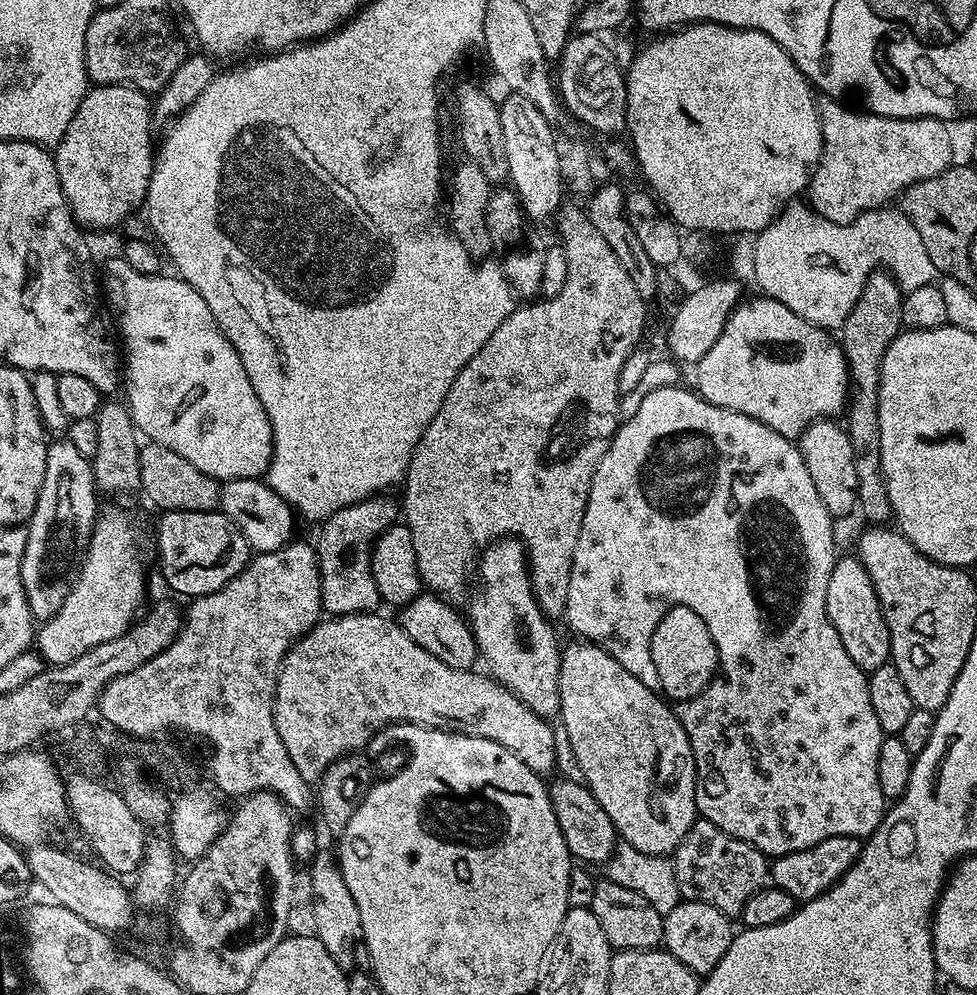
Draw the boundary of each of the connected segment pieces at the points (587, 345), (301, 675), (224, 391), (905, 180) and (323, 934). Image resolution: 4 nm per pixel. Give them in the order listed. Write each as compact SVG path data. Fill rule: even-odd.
M565 203L555 217L554 225L564 235L562 247L566 254L566 282L556 296L540 298L533 308L517 306L511 314L486 338L482 350L462 366L462 370L454 378L438 414L426 426L414 454L410 458L408 472L404 475L402 489L404 488L404 504L402 500L402 520L408 525L410 538L414 542L416 565L420 575L421 585L427 591L444 598L448 602L457 602L464 596L468 588L468 575L474 572L474 565L484 549L493 541L503 537L515 537L527 552L527 561L531 569L533 590L537 602L546 617L558 618L564 616L566 594L570 594L570 566L574 562L574 546L578 546L578 530L582 530L582 518L586 510L586 502L590 494L590 482L596 469L597 457L592 456L592 444L600 440L600 408L607 404L615 405L622 393L618 390L618 374L622 370L622 362L636 351L641 343L640 335L644 332L644 308L646 301L634 290L634 282L630 282L630 274L622 270L622 262L618 262L614 250L602 238L602 230L594 227L590 222L587 211L575 208L574 205Z
M359 612L349 616L321 619L284 655L276 676L276 703L273 706L277 736L286 754L309 782L319 781L324 771L341 759L343 752L367 749L377 732L390 724L424 724L427 728L462 730L467 736L490 738L498 746L506 746L530 770L544 778L556 764L556 736L552 724L540 717L508 691L491 675L469 670L463 672L438 662L434 654L422 650L400 629L395 619L387 620L376 612Z
M120 254L110 257L104 268L102 264L102 292L111 315L114 320L116 315L120 323L118 336L124 351L122 392L128 395L126 403L136 431L151 443L182 454L190 466L198 466L202 474L210 474L221 482L263 477L272 461L272 427L262 402L258 402L258 394L254 394L254 386L250 386L250 378L246 378L242 358L238 358L238 350L222 334L202 294L179 275L164 275L138 274Z
M824 98L816 105L822 126L824 149L820 151L820 161L810 173L806 200L822 218L830 222L849 224L863 212L891 205L914 182L934 178L953 167L952 136L948 133L949 125L945 121L934 120L931 116L911 120L875 116L867 110L855 112L844 104L847 103L836 98Z
M317 851L313 856L310 867L310 890L312 892L312 922L313 933L317 940L326 947L326 952L334 958L340 969L349 971L355 967L354 954L358 952L361 939L361 919L358 915L358 906L354 906L353 895L346 887L341 876L337 861L324 852ZM354 964L354 965L353 965Z

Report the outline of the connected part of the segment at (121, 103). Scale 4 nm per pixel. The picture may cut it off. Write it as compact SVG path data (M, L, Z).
M102 84L93 87L82 98L82 102L78 106L78 110L74 114L74 118L70 118L70 126L66 126L66 130L62 134L60 143L55 145L54 155L56 157L56 169L58 170L58 178L62 182L62 190L64 197L68 199L68 206L72 210L73 217L77 224L88 228L112 228L115 224L120 224L136 207L145 203L148 195L148 187L150 186L150 178L152 177L152 166L154 163L154 144L152 148L152 124L154 125L154 108L150 103L149 97L145 93L140 92L137 88L133 88L126 84Z

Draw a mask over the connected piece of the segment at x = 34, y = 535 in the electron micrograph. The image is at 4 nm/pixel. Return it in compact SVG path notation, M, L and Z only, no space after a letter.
M66 438L53 439L48 444L46 474L36 509L26 524L28 537L20 563L26 602L37 621L49 620L62 606L62 602L66 602L70 577L83 557L92 528L96 525L96 496L98 489L91 459L78 454L78 449Z

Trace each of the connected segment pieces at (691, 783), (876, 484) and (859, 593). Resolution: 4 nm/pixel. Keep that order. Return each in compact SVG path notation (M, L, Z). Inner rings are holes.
M583 638L573 639L573 644L564 644L560 654L560 673L558 674L558 694L561 695L559 722L564 723L564 732L568 735L568 744L572 747L572 756L580 767L579 775L583 783L598 798L602 810L610 814L610 822L614 822L616 835L623 843L634 846L636 850L642 850L644 854L655 856L668 856L675 853L676 847L686 838L690 826L698 818L696 810L696 763L694 762L694 750L690 750L690 738L686 738L686 730L682 722L676 717L673 705L659 691L653 690L649 685L642 683L622 662L618 662L605 648L593 644Z
M886 270L872 272L870 278L866 278L866 286L862 286L862 294L858 294L858 302L854 302L854 310L850 310L846 322L838 329L838 343L844 351L848 367L846 427L850 446L854 446L854 470L858 474L856 502L859 515L864 515L868 519L867 523L872 526L880 526L892 520L892 507L890 498L886 494L886 482L882 474L878 394L882 358L890 342L894 342L894 338L902 331L900 319L903 301L904 293L891 274Z
M841 555L837 559L830 574L830 586L826 586L826 614L834 630L838 630L838 638L842 638L842 646L846 646L846 654L854 658L856 665L865 674L889 663L892 655L890 630L884 621L878 594L874 590L874 582L870 582L870 574L866 574L866 566L862 566L855 555Z

